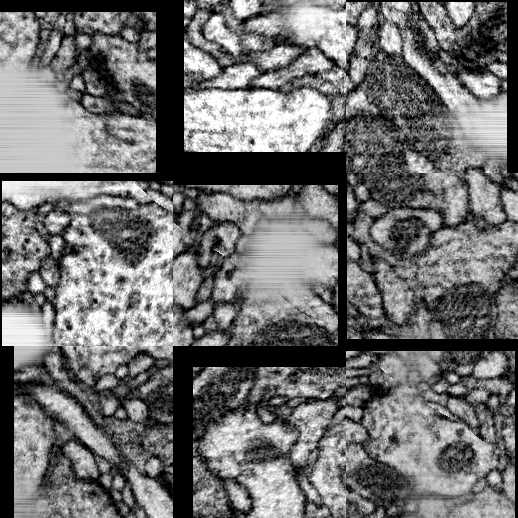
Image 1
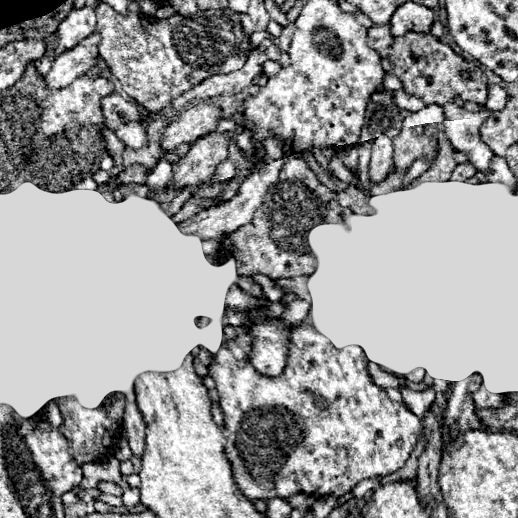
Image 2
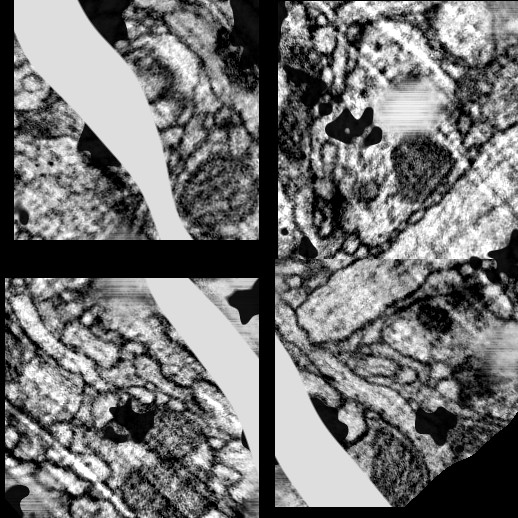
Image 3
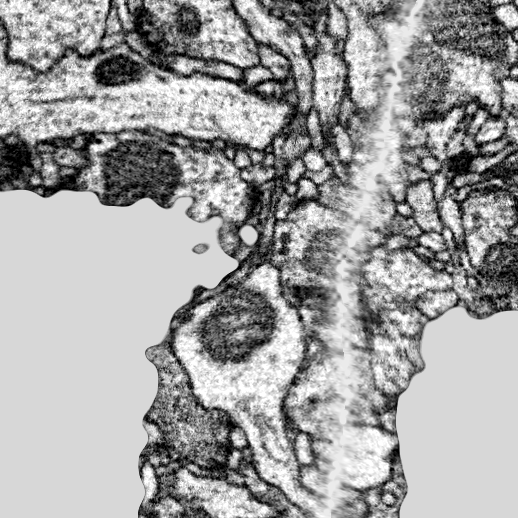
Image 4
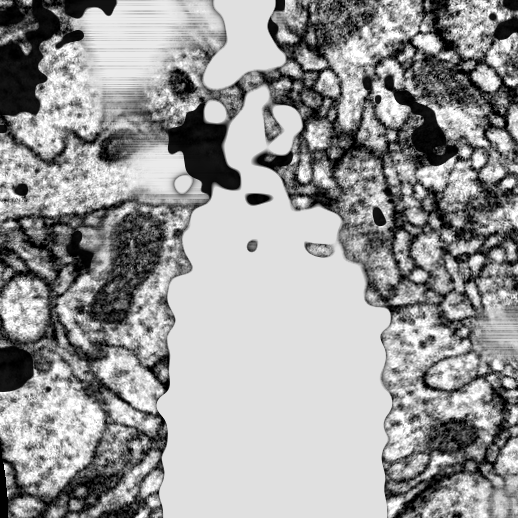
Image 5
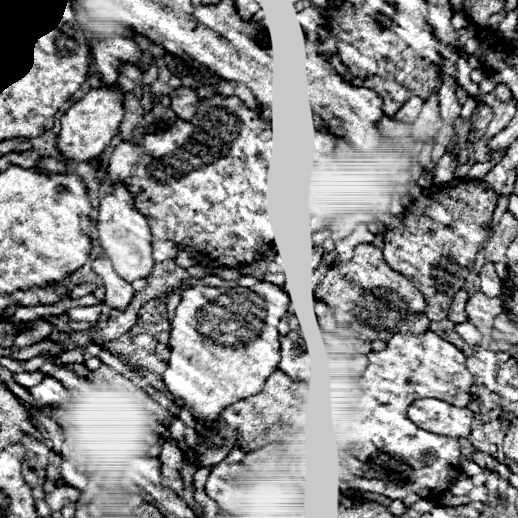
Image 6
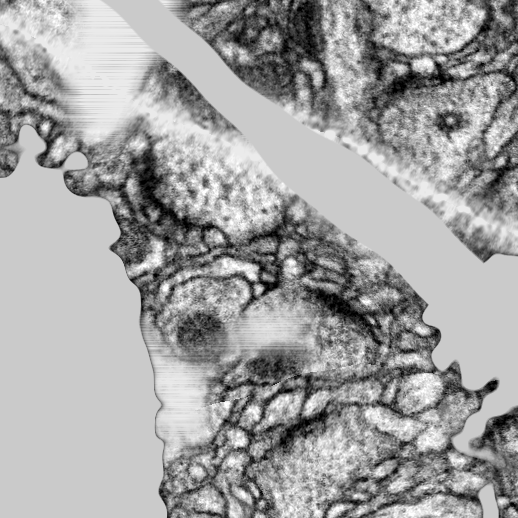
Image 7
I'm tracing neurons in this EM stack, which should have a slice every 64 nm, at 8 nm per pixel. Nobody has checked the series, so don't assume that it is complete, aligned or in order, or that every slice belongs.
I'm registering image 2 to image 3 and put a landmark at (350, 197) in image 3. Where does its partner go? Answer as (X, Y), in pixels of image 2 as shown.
(274, 336)

